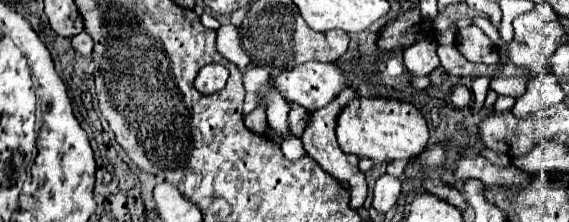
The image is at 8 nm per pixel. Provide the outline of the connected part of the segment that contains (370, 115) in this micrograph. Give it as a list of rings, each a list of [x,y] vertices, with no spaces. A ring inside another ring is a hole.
[[[357,98],[343,108],[337,118],[337,142],[341,150],[371,158],[373,162],[411,160],[419,156],[429,142],[429,128],[417,106],[387,98]]]

